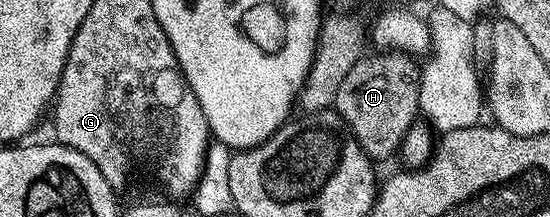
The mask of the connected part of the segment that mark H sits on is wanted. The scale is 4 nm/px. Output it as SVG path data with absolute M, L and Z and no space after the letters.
M376 52L373 58L361 57L346 72L334 109L340 121L350 129L351 137L373 160L388 158L397 153L403 138L420 114L420 70L413 59L403 52Z

